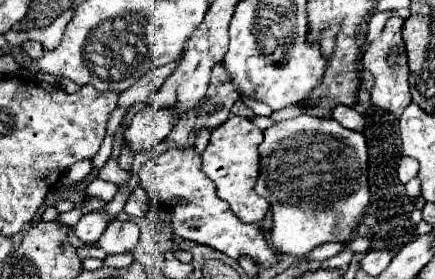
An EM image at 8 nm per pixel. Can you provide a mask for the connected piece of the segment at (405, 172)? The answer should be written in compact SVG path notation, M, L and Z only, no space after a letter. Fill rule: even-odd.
M401 159L401 163L399 163L399 167L397 167L397 177L399 177L399 181L405 185L405 183L409 183L415 175L417 175L417 169L419 169L419 165L417 165L417 161L413 161L413 159Z

